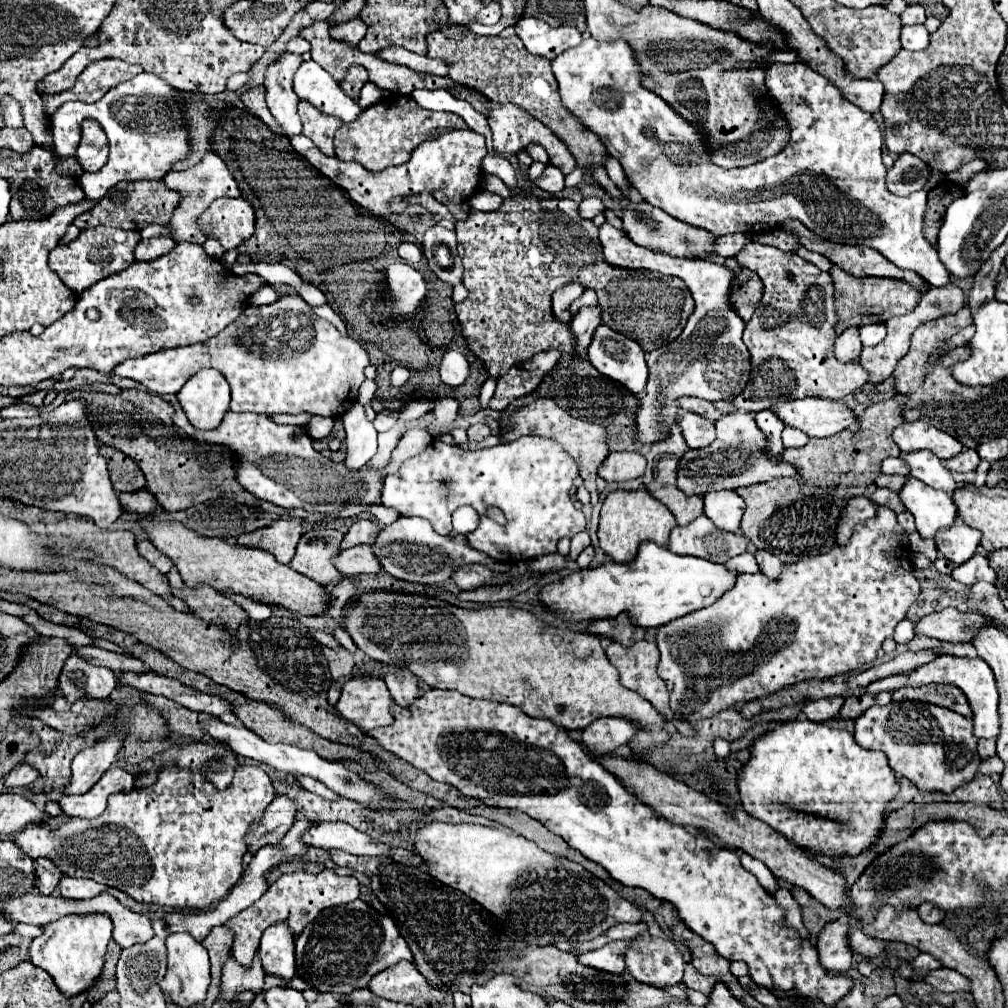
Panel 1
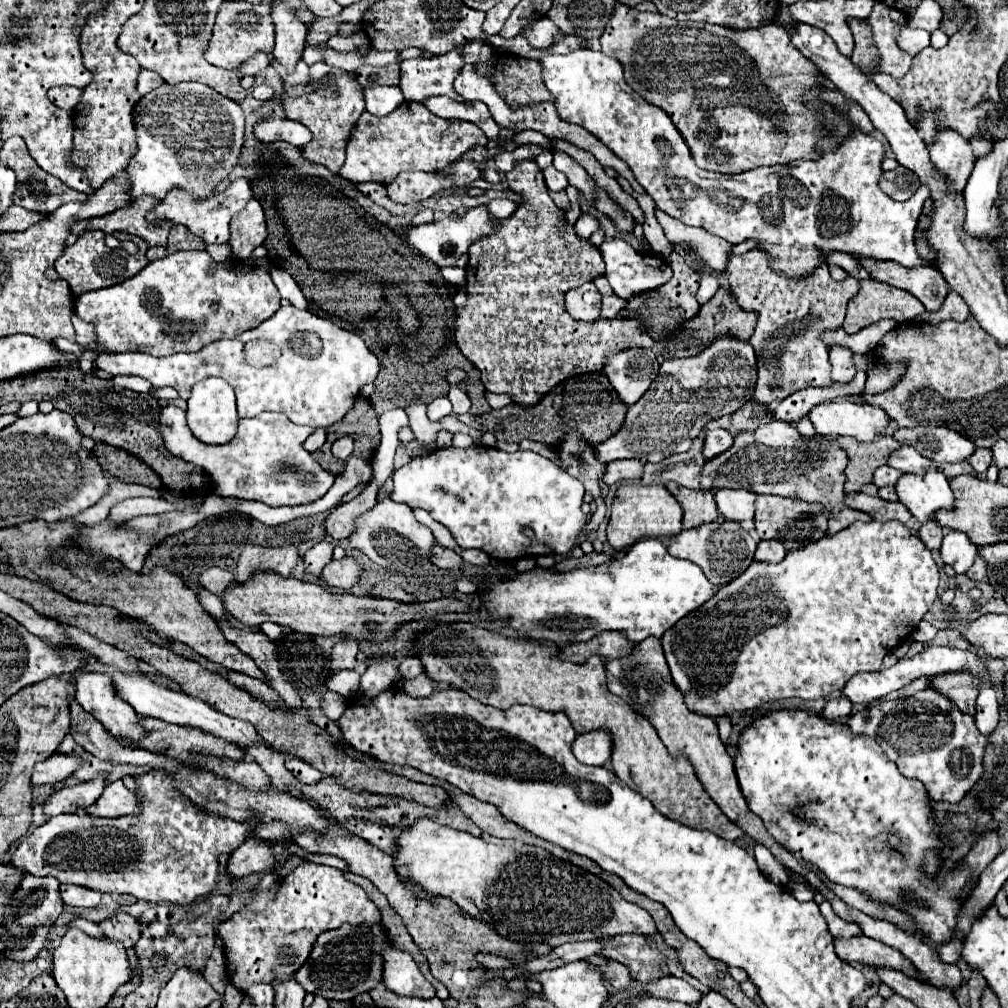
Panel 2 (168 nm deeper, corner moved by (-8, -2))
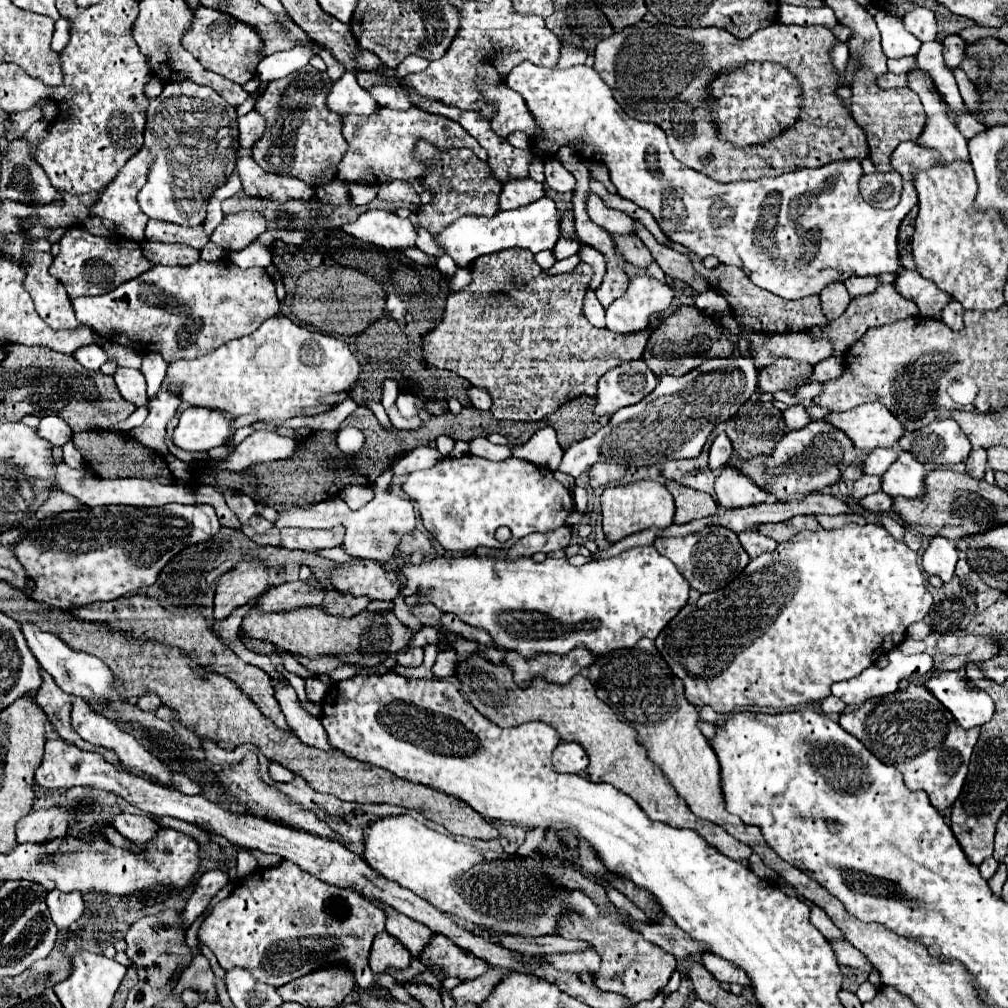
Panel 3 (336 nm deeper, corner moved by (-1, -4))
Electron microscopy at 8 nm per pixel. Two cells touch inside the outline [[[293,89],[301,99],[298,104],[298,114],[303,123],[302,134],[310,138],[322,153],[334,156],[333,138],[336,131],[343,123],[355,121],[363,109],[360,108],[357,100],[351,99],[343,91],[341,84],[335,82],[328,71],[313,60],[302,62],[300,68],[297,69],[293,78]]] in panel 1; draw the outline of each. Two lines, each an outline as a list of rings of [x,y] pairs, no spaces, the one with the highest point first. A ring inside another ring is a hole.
[[[313,60],[302,62],[300,68],[297,69],[293,78],[293,89],[299,99],[313,105],[317,111],[321,111],[328,116],[337,117],[343,123],[355,121],[357,116],[363,111],[357,103],[357,100],[351,99],[351,97],[343,91],[341,84],[335,82],[332,75]]]
[[[304,100],[298,104],[298,114],[303,123],[302,134],[310,138],[322,153],[334,156],[333,138],[343,122],[337,117],[317,111],[313,105]]]

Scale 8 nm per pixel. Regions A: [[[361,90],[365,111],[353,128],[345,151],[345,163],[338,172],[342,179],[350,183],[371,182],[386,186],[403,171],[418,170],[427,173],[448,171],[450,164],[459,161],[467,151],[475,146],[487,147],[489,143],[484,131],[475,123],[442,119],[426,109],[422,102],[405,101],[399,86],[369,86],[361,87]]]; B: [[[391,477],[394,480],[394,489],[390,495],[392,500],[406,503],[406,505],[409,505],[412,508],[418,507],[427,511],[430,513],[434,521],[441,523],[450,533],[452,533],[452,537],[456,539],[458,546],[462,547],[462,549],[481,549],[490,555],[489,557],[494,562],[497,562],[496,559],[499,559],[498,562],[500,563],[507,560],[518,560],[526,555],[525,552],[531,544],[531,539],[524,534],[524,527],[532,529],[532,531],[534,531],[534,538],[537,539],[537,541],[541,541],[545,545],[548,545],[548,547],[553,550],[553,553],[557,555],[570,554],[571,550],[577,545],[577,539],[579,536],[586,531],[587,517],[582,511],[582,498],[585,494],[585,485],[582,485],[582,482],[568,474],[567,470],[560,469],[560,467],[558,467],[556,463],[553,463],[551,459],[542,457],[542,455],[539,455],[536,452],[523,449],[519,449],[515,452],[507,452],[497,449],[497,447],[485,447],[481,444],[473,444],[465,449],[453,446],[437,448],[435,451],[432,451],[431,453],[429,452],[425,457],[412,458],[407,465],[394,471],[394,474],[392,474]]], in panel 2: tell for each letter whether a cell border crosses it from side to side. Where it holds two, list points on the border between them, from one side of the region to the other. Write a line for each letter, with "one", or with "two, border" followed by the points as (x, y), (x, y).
A: two, border (405, 101), (382, 116), (367, 110), (365, 111)
B: one

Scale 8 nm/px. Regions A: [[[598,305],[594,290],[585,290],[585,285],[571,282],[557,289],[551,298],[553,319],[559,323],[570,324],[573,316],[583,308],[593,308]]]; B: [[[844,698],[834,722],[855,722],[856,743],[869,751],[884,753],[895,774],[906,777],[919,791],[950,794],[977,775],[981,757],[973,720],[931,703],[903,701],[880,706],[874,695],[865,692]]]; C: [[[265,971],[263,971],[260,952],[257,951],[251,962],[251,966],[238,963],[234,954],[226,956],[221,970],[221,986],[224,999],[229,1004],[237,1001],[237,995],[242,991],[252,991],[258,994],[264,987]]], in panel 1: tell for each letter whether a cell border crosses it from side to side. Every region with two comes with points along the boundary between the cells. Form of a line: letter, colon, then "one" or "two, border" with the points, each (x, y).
A: two, border (584, 289), (568, 308), (573, 315)
B: two, border (876, 704), (870, 706), (855, 722)
C: one

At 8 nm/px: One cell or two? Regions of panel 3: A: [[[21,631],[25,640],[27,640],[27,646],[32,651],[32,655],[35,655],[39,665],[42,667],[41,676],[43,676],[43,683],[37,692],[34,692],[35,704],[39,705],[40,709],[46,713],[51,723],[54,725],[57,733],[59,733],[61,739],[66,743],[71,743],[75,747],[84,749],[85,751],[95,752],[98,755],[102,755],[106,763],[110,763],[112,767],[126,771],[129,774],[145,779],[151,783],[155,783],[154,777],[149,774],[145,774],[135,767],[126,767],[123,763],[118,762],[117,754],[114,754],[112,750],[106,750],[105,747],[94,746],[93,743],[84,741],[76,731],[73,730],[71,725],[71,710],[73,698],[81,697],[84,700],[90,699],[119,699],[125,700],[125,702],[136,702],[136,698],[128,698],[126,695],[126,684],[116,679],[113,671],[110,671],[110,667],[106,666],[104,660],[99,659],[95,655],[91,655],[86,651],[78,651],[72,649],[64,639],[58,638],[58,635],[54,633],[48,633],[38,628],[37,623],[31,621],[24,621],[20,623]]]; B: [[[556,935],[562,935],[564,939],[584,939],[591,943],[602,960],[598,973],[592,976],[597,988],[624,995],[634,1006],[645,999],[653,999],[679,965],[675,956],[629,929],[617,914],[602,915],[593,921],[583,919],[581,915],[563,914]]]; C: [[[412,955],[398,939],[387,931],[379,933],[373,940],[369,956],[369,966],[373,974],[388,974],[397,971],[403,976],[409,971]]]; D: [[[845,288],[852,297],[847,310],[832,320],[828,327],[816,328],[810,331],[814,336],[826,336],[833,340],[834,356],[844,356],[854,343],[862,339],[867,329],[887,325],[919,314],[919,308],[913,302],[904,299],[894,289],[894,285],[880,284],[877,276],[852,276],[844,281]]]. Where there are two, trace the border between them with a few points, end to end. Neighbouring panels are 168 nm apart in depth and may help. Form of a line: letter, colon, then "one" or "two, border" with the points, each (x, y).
A: two, border (42, 670), (57, 685), (73, 697)
B: one
C: one
D: two, border (880, 284), (871, 292), (852, 298)

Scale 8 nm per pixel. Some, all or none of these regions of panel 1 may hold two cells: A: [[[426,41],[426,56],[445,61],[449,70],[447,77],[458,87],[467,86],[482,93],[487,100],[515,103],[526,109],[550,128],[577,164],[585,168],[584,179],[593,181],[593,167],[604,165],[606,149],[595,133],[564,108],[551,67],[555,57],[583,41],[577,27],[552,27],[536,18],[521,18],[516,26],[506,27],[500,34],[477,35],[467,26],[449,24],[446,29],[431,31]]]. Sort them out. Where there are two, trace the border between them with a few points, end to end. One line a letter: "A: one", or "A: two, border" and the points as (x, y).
A: two, border (515, 26), (514, 30), (519, 39), (532, 54), (543, 56), (551, 61)

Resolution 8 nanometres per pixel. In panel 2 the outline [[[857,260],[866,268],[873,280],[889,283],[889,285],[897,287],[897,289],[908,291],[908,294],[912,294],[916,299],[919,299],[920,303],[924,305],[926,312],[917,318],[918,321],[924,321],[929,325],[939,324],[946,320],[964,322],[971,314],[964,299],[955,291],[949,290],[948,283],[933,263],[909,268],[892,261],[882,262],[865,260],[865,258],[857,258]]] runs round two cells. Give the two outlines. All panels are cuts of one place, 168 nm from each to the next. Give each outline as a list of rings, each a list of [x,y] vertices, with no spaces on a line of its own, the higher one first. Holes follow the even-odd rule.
[[[865,258],[857,260],[873,280],[908,291],[908,294],[920,300],[926,311],[935,312],[941,309],[948,296],[949,285],[933,263],[909,268],[892,261],[882,262]]]
[[[949,290],[944,304],[941,305],[941,309],[935,312],[926,311],[921,317],[918,317],[917,320],[924,321],[929,325],[939,324],[946,320],[964,322],[970,314],[970,309],[964,299],[955,291]]]

